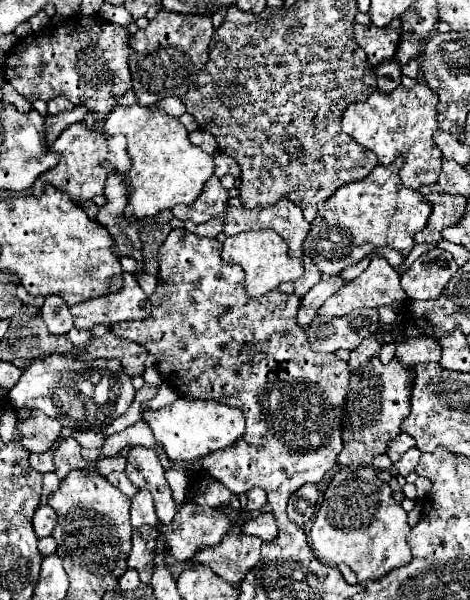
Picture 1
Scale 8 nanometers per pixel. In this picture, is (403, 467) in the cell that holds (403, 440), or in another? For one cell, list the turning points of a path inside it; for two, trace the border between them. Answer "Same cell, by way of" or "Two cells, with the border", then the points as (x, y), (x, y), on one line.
Two cells, with the border (394, 464), (397, 463), (399, 459), (401, 459), (403, 453), (406, 453), (407, 451), (409, 451), (409, 449), (412, 449), (416, 446)

